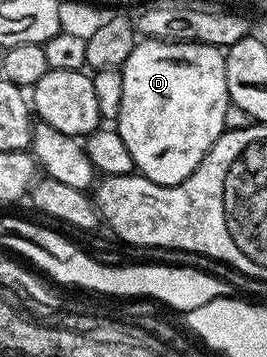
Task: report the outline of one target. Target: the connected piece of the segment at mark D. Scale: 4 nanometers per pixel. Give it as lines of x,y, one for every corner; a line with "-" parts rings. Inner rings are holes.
139,39
132,54
121,66
124,94
116,127
128,154
132,154
134,167
152,182
172,186
184,182
206,157
206,152
224,131
224,118
231,107
226,81
226,53
215,44
192,44
189,40

